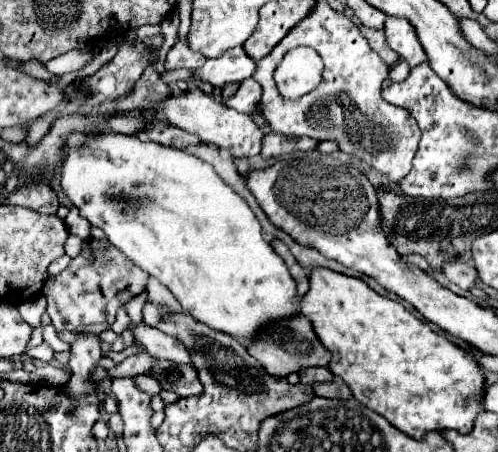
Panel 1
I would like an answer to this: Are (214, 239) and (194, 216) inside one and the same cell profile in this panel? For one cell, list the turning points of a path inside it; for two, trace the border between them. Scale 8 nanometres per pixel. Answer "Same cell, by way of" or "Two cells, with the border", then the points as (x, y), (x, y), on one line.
Same cell, by way of (204, 228)

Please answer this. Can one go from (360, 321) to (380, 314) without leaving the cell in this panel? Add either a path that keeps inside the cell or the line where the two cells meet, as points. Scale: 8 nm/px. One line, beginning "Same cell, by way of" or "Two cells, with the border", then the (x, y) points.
Same cell, by way of (371, 322)

